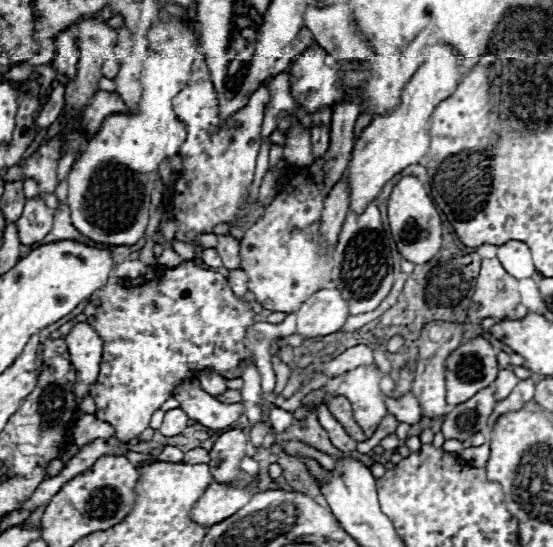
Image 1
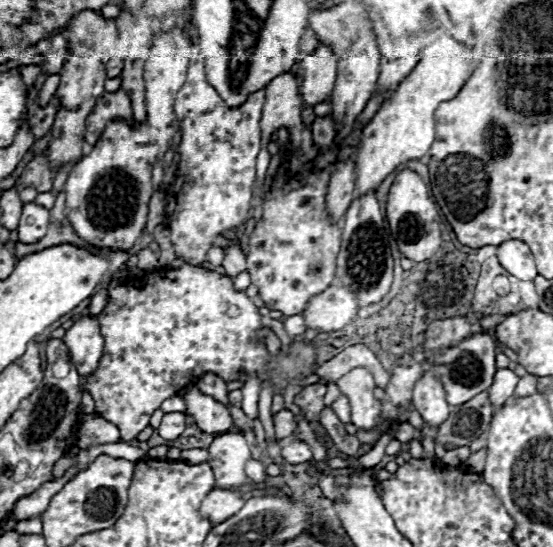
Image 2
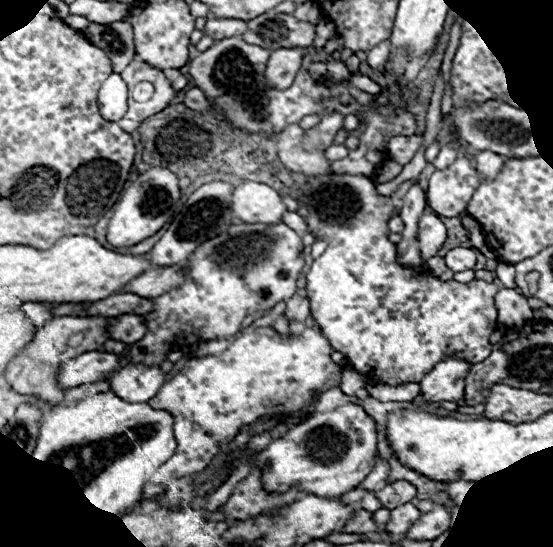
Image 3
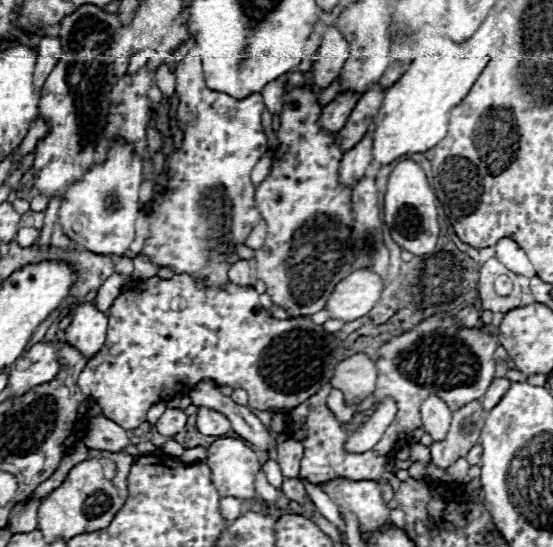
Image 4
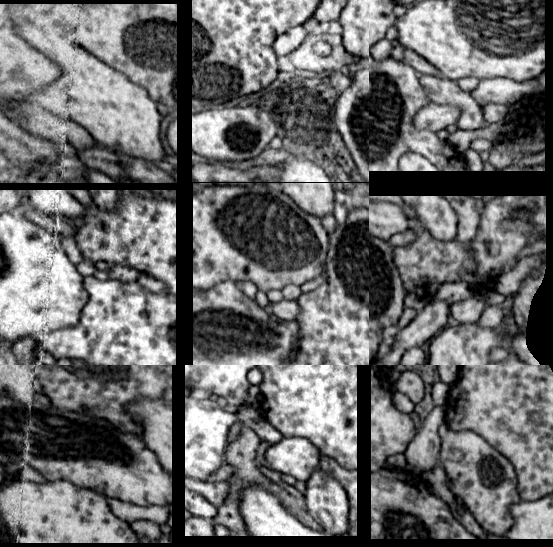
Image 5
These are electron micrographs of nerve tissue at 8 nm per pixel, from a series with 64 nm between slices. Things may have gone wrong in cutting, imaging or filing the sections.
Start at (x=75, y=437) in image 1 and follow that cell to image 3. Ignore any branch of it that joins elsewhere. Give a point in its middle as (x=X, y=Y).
(x=515, y=309)

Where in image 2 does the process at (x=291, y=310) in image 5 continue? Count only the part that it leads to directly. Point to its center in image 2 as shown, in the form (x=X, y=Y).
(x=234, y=258)

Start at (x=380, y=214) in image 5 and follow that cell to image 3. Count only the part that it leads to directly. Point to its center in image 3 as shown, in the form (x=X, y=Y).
(x=314, y=163)

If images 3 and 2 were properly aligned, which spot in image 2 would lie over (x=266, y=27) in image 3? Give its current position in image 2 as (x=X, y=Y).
(x=474, y=422)

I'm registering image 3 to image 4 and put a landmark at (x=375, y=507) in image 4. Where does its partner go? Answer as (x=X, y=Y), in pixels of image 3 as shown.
(x=394, y=49)

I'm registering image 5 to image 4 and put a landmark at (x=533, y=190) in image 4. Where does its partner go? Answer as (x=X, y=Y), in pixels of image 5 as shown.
(x=228, y=9)

